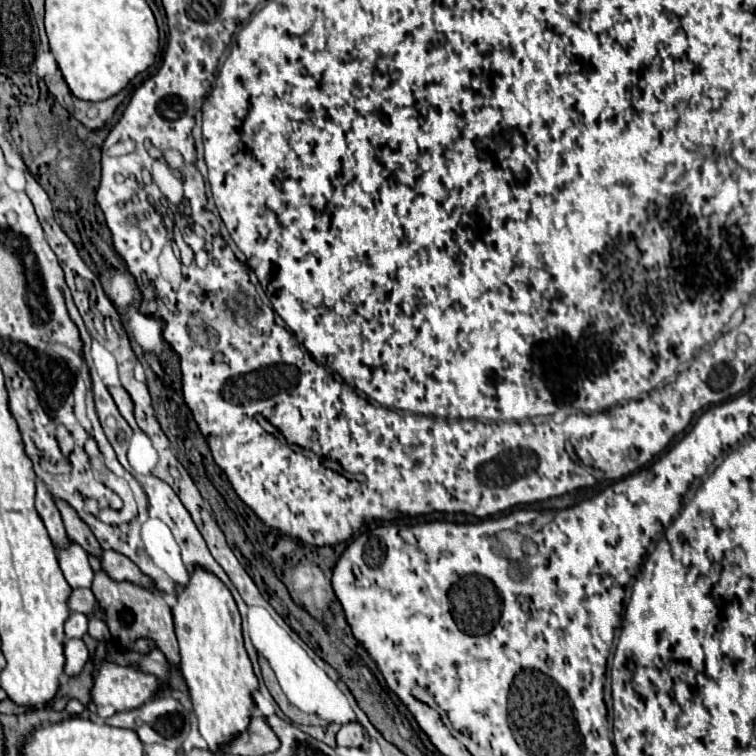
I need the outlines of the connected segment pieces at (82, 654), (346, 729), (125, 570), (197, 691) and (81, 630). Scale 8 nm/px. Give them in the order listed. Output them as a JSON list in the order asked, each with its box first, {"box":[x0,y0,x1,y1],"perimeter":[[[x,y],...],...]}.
[{"box":[63,640,89,676],"perimeter":[[[65,640],[63,654],[65,654],[65,668],[63,668],[65,676],[79,676],[89,660],[89,652],[83,640]]]},{"box":[337,722,365,748],"perimeter":[[[349,722],[349,724],[341,726],[341,730],[337,732],[337,746],[361,748],[363,742],[365,742],[365,732],[359,722]]]},{"box":[103,550,151,588],"perimeter":[[[113,550],[103,552],[103,568],[115,580],[129,580],[139,586],[151,588],[151,582],[147,582],[147,578],[143,578],[143,574],[139,574],[139,568],[129,558],[123,558],[121,554],[115,554]]]},{"box":[171,566,257,754],"perimeter":[[[195,566],[189,574],[189,582],[177,588],[177,602],[171,614],[181,650],[181,674],[189,686],[199,732],[209,744],[209,750],[221,754],[219,744],[229,742],[237,732],[247,728],[253,710],[251,692],[257,690],[257,678],[243,648],[237,604],[229,588],[215,574]]]},{"box":[65,612,87,638],"perimeter":[[[71,612],[65,620],[65,638],[81,638],[87,632],[87,616],[81,612]]]}]

